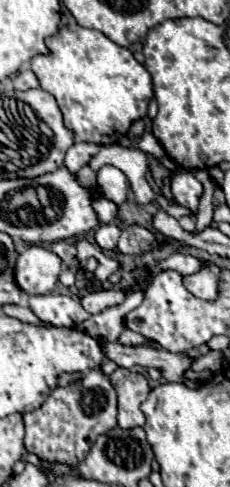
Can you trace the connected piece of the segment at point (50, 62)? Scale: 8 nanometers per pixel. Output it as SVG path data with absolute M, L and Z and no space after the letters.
M70 22L60 28L62 40L50 38L46 40L48 54L38 54L32 58L32 70L40 80L40 86L50 92L62 114L64 124L76 134L76 142L94 142L94 144L116 144L132 126L132 122L146 116L148 102L152 100L152 76L148 70L134 60L132 52L128 48L122 48L114 44L110 38L106 38L98 30L88 30L78 26L76 22Z

